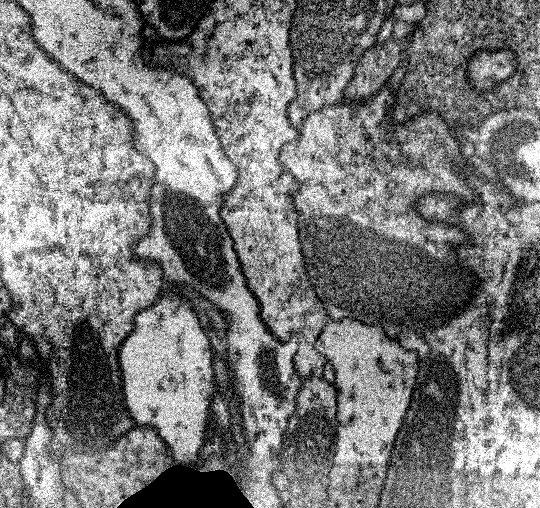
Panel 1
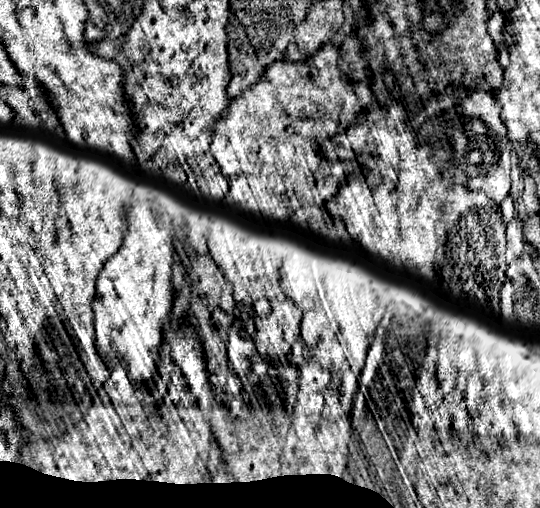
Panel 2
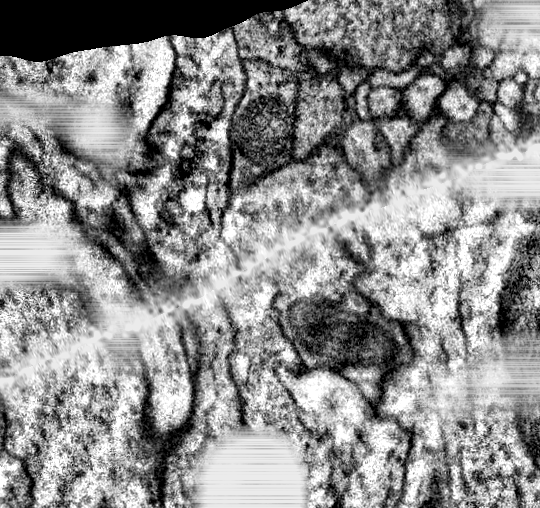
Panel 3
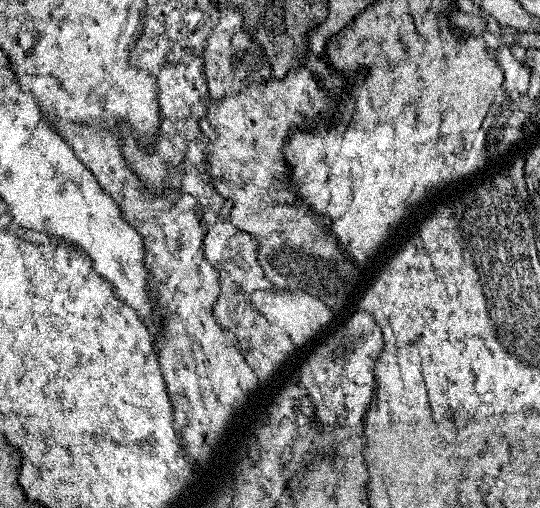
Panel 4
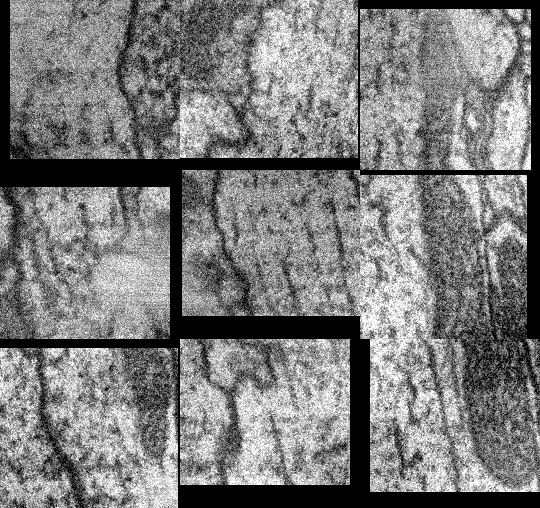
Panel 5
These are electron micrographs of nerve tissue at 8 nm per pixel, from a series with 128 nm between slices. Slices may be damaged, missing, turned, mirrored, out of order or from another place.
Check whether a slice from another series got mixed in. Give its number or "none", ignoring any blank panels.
none

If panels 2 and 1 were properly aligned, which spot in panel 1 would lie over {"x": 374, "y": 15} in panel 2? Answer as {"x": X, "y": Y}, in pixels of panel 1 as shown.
{"x": 433, "y": 36}

